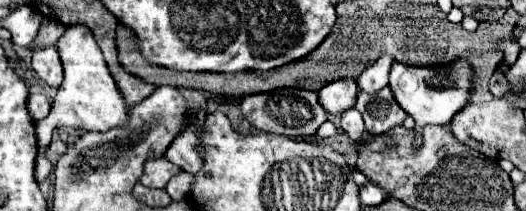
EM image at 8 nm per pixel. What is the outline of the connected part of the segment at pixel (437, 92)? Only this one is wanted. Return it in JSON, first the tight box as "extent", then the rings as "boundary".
{"extent":[390,60,476,148],"boundary":[[[456,60],[446,66],[436,68],[416,68],[394,62],[390,68],[390,90],[402,110],[414,118],[414,148],[420,146],[420,130],[426,124],[440,124],[446,126],[458,110],[464,108],[470,96],[470,86],[476,80],[476,72],[470,68],[466,60]]]}

